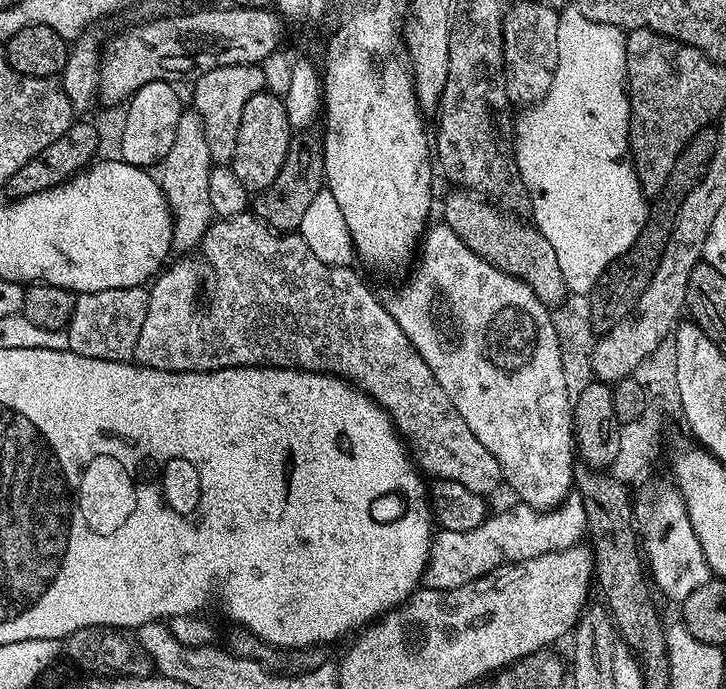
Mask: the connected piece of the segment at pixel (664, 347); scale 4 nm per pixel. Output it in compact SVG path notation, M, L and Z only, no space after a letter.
M668 337L663 339L659 344L658 349L654 350L650 357L644 360L636 368L634 379L638 381L646 392L647 404L646 411L642 414L641 419L635 419L634 422L621 425L618 457L612 463L610 474L622 484L631 484L634 480L643 477L649 470L647 470L656 454L656 442L662 432L666 416L673 410L673 412L680 411L681 396L678 394L678 378L677 378L677 346L675 337Z

